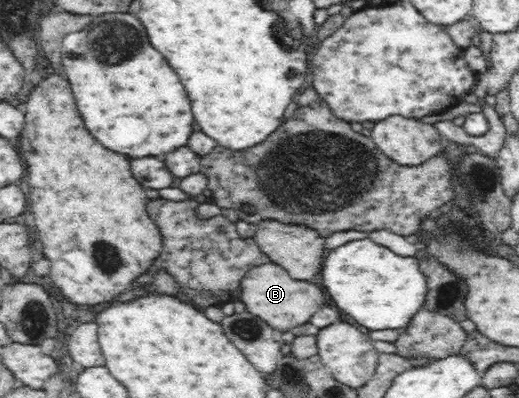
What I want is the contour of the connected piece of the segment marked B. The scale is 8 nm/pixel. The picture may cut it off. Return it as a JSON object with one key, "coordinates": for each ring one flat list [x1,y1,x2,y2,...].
{"coordinates":[[270,262,270,264,262,264,258,268,252,268,246,274,246,280,242,280,240,300,246,306,246,311,283,333,299,324,308,322,310,316,314,312,318,312,318,308,326,302,326,296,324,296,322,288,318,288,310,282,292,280,282,266]]}

